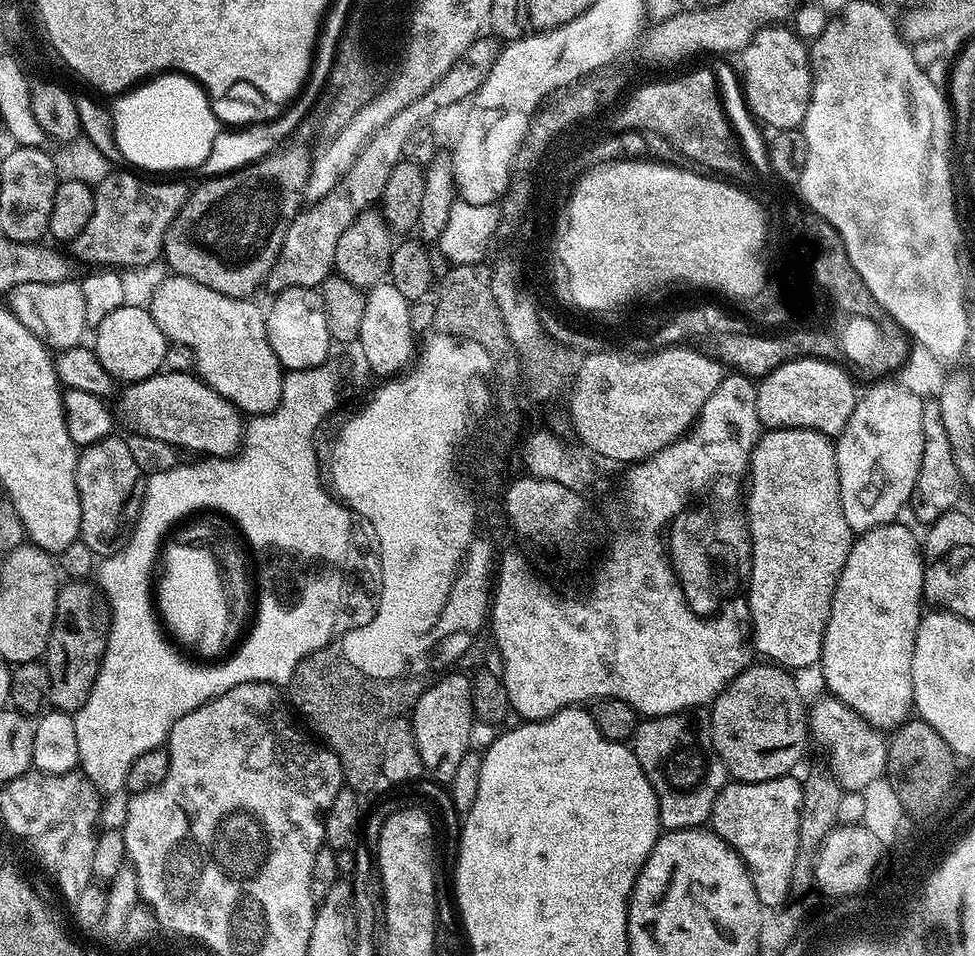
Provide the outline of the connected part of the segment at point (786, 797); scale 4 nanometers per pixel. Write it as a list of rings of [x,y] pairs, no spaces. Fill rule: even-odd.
[[[789,774],[786,776],[774,778],[770,781],[750,782],[749,784],[742,784],[737,782],[725,783],[723,790],[718,794],[718,798],[712,807],[712,814],[710,817],[711,831],[726,841],[727,844],[733,848],[744,859],[744,865],[748,868],[748,873],[752,879],[754,886],[754,894],[758,894],[758,902],[765,909],[776,908],[788,896],[788,875],[794,872],[796,868],[796,855],[799,854],[798,850],[798,822],[800,821],[800,807],[802,806],[802,784],[799,779],[795,780],[795,775]]]

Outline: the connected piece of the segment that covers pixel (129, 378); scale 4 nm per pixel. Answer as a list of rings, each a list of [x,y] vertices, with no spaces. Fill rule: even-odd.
[[[133,302],[125,303],[124,307],[114,310],[100,325],[94,329],[96,344],[94,351],[98,362],[106,366],[106,370],[112,375],[113,381],[135,382],[155,376],[164,368],[164,359],[169,341],[158,330],[158,322],[148,312],[147,307],[140,308]]]

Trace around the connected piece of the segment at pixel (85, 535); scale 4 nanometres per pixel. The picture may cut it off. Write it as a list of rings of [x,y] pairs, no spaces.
[[[113,434],[89,448],[79,449],[76,458],[76,485],[80,499],[80,539],[90,546],[98,558],[121,552],[132,537],[136,519],[140,517],[140,502],[144,498],[145,481],[138,462],[130,454],[127,439]]]

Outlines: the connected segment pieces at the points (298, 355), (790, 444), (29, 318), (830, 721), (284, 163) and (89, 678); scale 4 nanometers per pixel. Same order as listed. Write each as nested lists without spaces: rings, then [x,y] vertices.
[[[294,286],[275,293],[271,299],[272,305],[267,305],[264,321],[266,334],[270,338],[270,350],[274,350],[280,367],[285,370],[306,370],[329,363],[328,351],[334,347],[334,341],[326,326],[326,306],[322,306],[319,291]]]
[[[773,428],[761,435],[752,454],[756,457],[756,484],[752,510],[748,513],[752,566],[746,585],[748,608],[752,611],[750,636],[755,651],[757,648],[785,670],[819,665],[832,595],[854,539],[840,501],[836,446],[813,428]]]
[[[75,279],[66,282],[26,282],[22,286],[14,286],[6,297],[6,307],[34,334],[49,350],[63,350],[66,348],[81,347],[80,340],[86,333],[88,323],[86,322],[86,298],[82,298],[82,290]]]
[[[820,694],[812,701],[813,704],[807,709],[807,731],[810,733],[811,739],[816,739],[816,744],[822,751],[828,755],[828,764],[831,775],[834,777],[837,784],[840,785],[844,792],[861,792],[863,793],[866,788],[870,787],[876,779],[885,775],[885,768],[887,766],[887,752],[888,744],[885,737],[880,736],[881,733],[869,726],[862,717],[859,716],[854,710],[850,710],[843,702],[837,700],[831,694]]]
[[[281,147],[275,152],[271,152],[268,156],[263,156],[256,164],[248,164],[244,168],[238,168],[235,172],[226,172],[223,176],[214,176],[205,179],[204,184],[200,184],[197,188],[193,187],[188,193],[188,201],[182,206],[182,210],[174,218],[174,222],[168,227],[168,233],[164,239],[163,259],[168,259],[168,264],[173,273],[177,276],[185,276],[194,282],[202,282],[202,286],[210,286],[210,290],[218,290],[218,294],[229,296],[230,298],[238,298],[246,300],[255,297],[257,294],[256,287],[263,285],[268,278],[268,271],[274,266],[274,262],[280,253],[282,242],[286,238],[286,230],[292,225],[292,220],[296,217],[297,212],[301,211],[302,205],[305,203],[304,191],[308,185],[308,179],[311,176],[312,156],[306,149]]]
[[[68,580],[60,584],[52,623],[53,686],[48,696],[55,711],[74,714],[82,706],[86,706],[86,698],[90,698],[90,690],[94,690],[94,682],[106,654],[109,623],[108,601],[95,583],[88,580]]]

